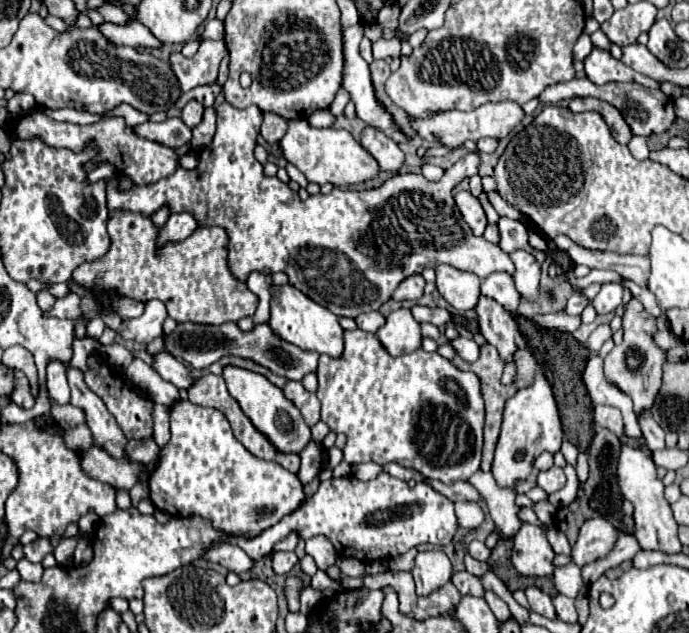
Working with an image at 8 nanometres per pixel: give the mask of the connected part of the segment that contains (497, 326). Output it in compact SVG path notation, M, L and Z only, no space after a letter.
M481 296L479 304L475 308L477 316L479 316L479 328L481 334L485 336L485 340L497 348L497 352L501 354L501 360L505 364L503 370L503 384L513 384L515 382L515 362L513 362L513 354L517 352L517 344L515 344L515 336L519 332L515 318L505 312L503 306L499 306L497 302L493 302L491 298Z

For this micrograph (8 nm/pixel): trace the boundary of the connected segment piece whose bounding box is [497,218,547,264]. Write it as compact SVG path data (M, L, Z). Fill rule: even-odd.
M499 218L499 248L505 250L507 254L515 250L525 250L535 256L539 264L547 260L547 254L541 250L535 250L529 246L529 230L521 220L511 220L511 218Z

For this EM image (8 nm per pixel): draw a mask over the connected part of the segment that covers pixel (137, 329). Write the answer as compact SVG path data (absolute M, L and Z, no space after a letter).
M147 302L145 312L139 318L129 318L123 320L119 334L125 340L135 340L135 342L151 342L155 336L163 336L163 322L165 322L165 304L163 302Z

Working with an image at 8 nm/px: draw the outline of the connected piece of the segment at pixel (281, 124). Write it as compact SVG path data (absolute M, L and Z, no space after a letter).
M263 114L263 124L261 124L261 136L269 142L269 144L277 144L287 132L287 120L277 116L277 114Z

